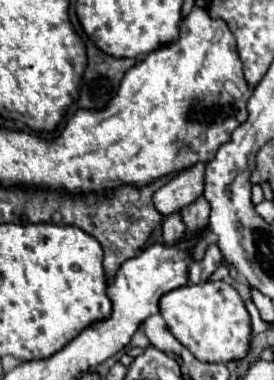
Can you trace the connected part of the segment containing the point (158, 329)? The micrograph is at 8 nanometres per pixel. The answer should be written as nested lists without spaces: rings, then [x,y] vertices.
[[[154,314],[154,316],[146,318],[142,328],[144,328],[144,334],[148,336],[150,344],[156,346],[158,350],[174,352],[174,354],[178,354],[182,350],[182,344],[168,332],[166,322],[164,322],[164,318],[160,314]]]

